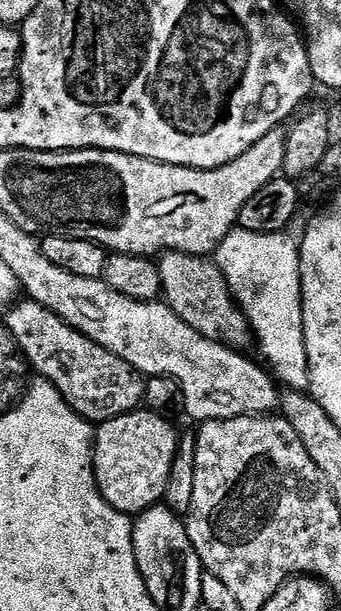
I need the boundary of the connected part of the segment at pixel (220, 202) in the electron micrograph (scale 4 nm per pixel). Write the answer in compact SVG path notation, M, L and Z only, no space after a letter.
M282 128L268 132L259 142L252 144L252 148L248 148L248 152L236 156L236 160L232 160L226 166L217 166L211 170L193 170L191 166L169 166L166 162L153 162L147 158L137 158L131 154L121 154L111 150L29 150L27 154L22 154L22 162L26 162L26 166L22 166L22 182L18 182L18 186L26 186L26 194L22 194L22 198L26 198L26 206L22 206L22 210L26 210L26 218L30 218L30 222L34 222L34 226L42 226L42 236L55 234L72 240L88 240L96 243L97 246L106 247L107 251L120 254L158 256L167 250L179 250L185 254L210 256L217 251L218 245L230 235L231 230L239 225L241 209L265 185L283 173L286 136L287 131Z

